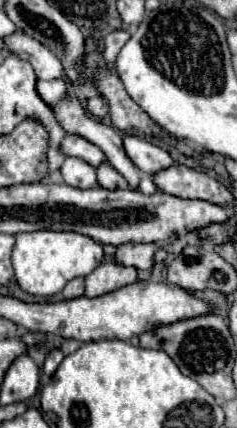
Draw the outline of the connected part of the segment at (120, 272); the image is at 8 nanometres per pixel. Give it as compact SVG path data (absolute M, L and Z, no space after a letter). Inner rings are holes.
M104 262L86 276L86 296L96 298L102 294L114 292L122 286L134 284L136 280L138 278L136 278L134 268L126 268L126 266L120 266L114 262Z

